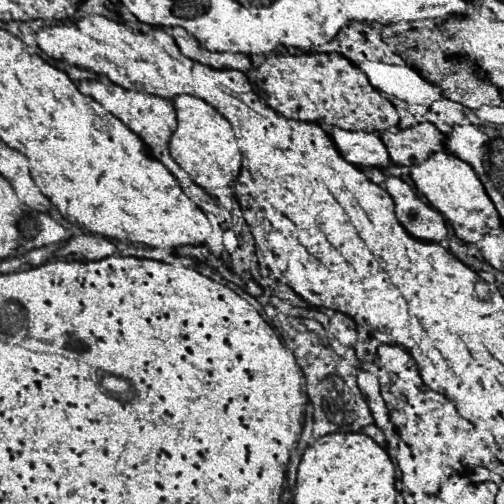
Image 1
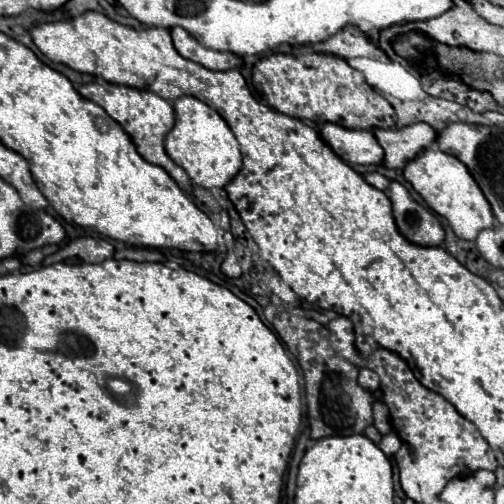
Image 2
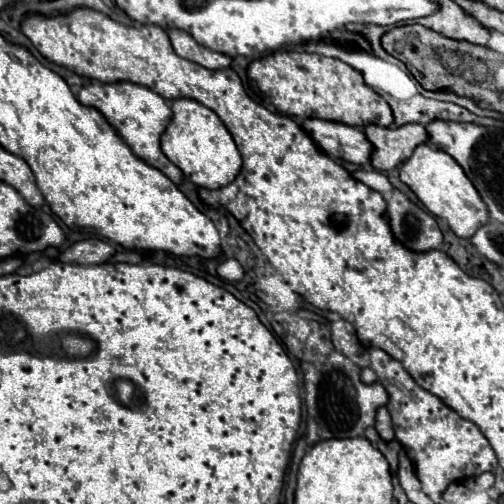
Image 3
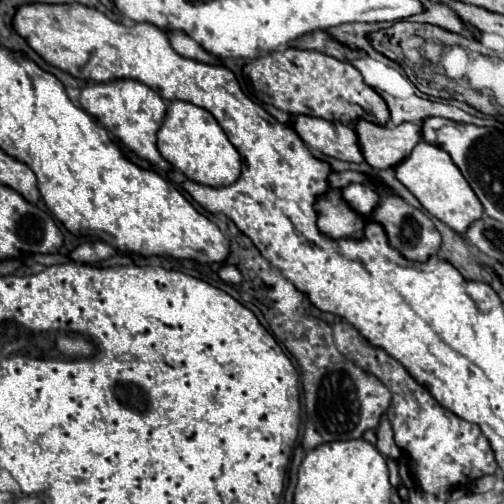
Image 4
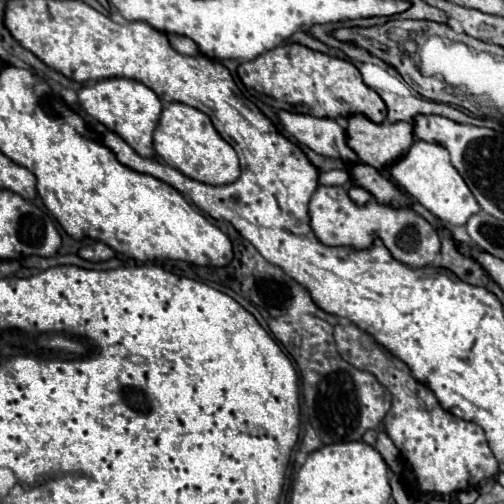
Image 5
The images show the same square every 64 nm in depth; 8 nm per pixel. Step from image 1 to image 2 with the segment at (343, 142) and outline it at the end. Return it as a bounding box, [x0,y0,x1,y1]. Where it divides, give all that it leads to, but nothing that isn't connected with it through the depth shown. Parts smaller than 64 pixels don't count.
[318,124,382,164]

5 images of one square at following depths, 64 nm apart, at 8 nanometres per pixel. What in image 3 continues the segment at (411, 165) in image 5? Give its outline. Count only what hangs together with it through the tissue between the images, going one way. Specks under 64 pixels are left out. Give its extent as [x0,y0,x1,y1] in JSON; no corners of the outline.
[398,144,490,238]

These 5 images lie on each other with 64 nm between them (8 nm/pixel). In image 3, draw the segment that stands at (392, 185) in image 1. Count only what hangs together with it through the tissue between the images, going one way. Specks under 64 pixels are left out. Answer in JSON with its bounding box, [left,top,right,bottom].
[386,190,442,252]

